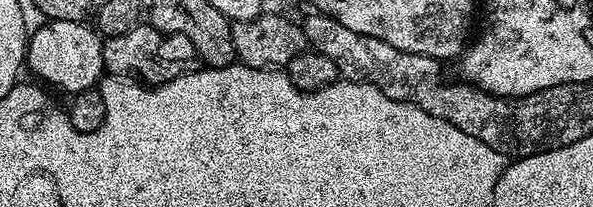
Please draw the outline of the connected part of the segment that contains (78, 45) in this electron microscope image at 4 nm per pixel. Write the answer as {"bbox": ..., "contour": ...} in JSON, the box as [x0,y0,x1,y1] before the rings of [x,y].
{"bbox":[25,19,106,94],"contour":[[[47,19],[46,24],[29,33],[25,67],[29,71],[31,68],[43,85],[51,89],[59,88],[67,94],[86,92],[95,87],[106,72],[102,53],[103,37],[88,25],[80,20]]]}

